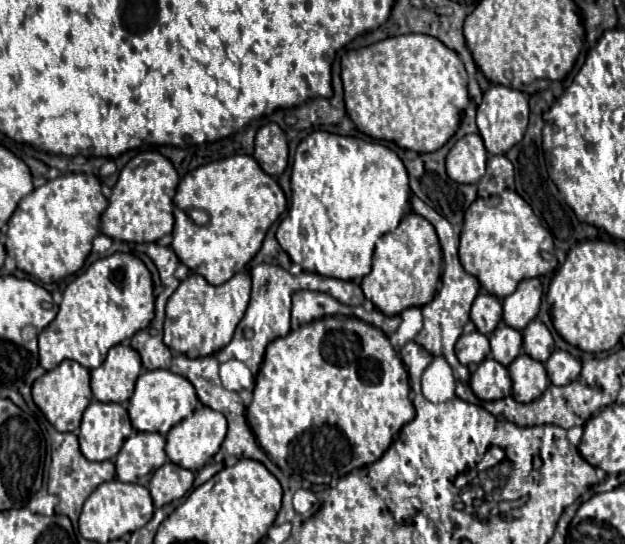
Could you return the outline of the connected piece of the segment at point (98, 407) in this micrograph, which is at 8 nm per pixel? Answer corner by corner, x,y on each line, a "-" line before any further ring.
92,401
80,425
80,451
90,461
114,459
130,433
132,423
120,403

